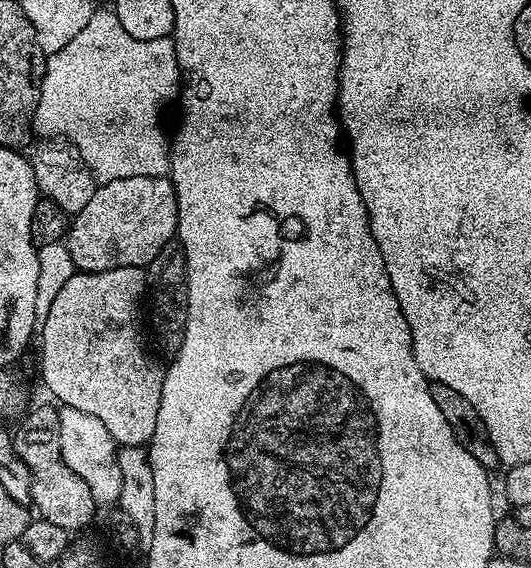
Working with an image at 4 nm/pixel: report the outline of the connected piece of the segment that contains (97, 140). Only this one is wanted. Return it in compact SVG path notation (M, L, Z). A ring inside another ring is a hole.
M93 16L91 22L87 22L87 26L83 26L83 30L79 30L67 46L63 46L63 50L52 53L46 59L45 77L33 113L36 135L41 138L64 138L77 149L83 162L101 182L140 176L169 176L171 148L167 136L161 133L161 107L172 96L174 99L178 95L183 80L173 41L165 36L151 41L132 37L131 42L123 42L123 38L115 34L115 28L119 26L109 26L107 20L107 26L103 28L107 32L101 32L95 24L97 20Z

